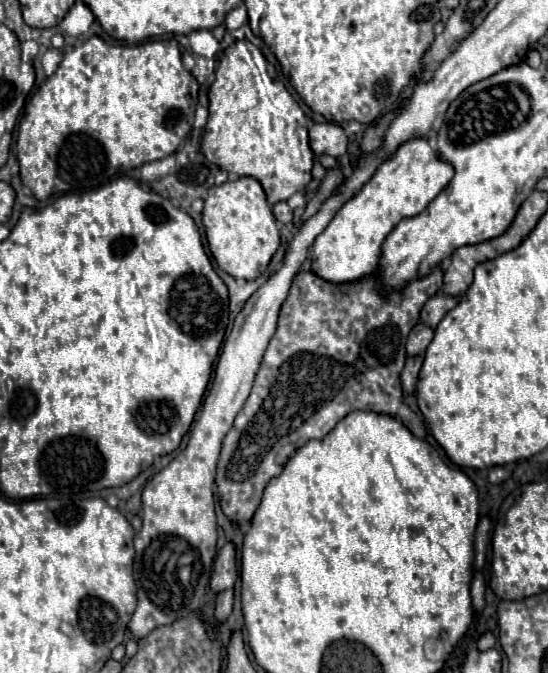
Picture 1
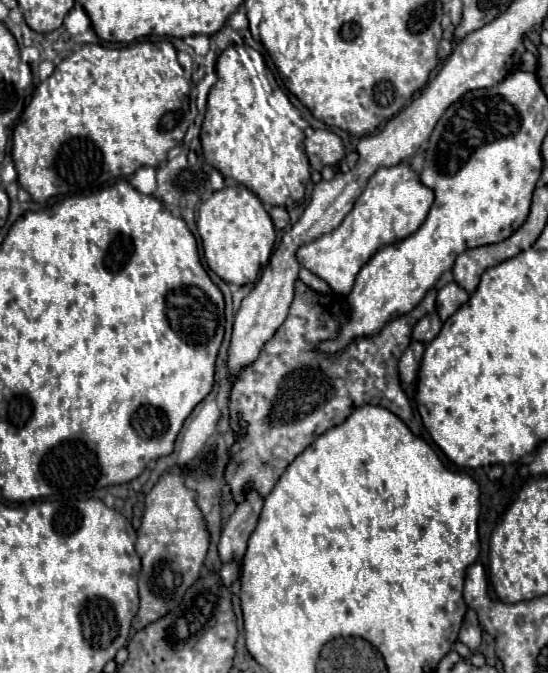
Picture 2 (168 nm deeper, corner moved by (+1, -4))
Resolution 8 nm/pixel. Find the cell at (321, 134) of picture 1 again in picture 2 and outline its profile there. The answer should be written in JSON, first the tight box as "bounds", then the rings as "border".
{"bounds":[304,129,344,171],"border":[[[328,129],[312,131],[304,141],[304,151],[310,159],[310,165],[316,171],[320,171],[326,165],[336,165],[344,159],[342,139]]]}

